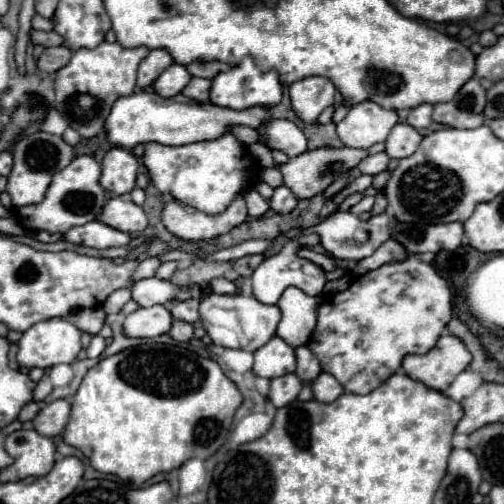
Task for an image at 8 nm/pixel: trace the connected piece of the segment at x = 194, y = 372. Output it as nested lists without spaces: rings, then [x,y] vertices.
[[[142,344],[100,360],[84,376],[72,398],[70,422],[64,428],[64,442],[78,448],[90,464],[104,474],[114,474],[124,482],[142,486],[160,472],[180,468],[190,458],[210,458],[228,438],[242,394],[212,360],[180,346]]]

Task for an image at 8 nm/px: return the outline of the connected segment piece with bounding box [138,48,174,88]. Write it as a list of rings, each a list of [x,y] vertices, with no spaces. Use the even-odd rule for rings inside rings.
[[[158,48],[158,50],[150,50],[150,54],[140,62],[140,68],[138,68],[138,86],[140,88],[146,88],[150,86],[170,64],[172,64],[172,56]]]

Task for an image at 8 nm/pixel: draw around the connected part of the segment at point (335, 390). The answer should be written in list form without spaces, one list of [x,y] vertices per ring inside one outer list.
[[[322,372],[322,374],[312,382],[312,392],[314,392],[314,400],[316,400],[316,402],[330,404],[330,402],[334,402],[338,396],[344,394],[344,388],[340,386],[340,382],[336,382],[336,378],[332,378],[332,374]]]

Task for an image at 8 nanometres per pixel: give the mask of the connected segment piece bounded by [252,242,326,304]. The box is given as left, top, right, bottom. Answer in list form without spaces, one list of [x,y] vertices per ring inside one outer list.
[[[286,242],[282,252],[266,258],[252,274],[252,292],[254,292],[254,298],[260,300],[262,304],[276,304],[288,286],[296,286],[308,296],[320,296],[326,286],[326,272],[320,266],[312,264],[310,260],[298,258],[295,242]]]

